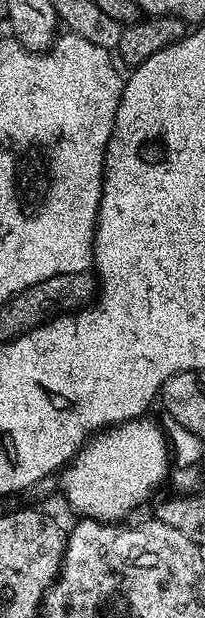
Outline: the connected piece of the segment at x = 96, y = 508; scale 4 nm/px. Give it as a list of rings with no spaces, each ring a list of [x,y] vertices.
[[[149,416],[137,417],[134,421],[125,421],[119,425],[111,425],[87,440],[79,449],[74,460],[65,466],[62,477],[62,493],[66,501],[82,519],[105,521],[107,523],[122,523],[133,509],[138,509],[158,488],[162,480],[172,470],[172,450],[161,424],[149,421]]]

